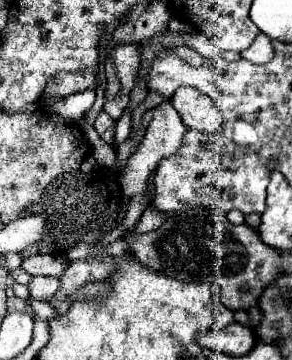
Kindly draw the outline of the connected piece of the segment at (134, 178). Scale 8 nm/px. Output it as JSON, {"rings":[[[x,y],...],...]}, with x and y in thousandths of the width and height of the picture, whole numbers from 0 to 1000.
{"rings":[[[565,275],[538,297],[524,297],[517,314],[524,314],[524,336],[503,353],[497,381],[490,381],[476,414],[442,436],[435,469],[428,469],[428,486],[421,486],[428,497],[414,497],[414,519],[421,519],[421,536],[435,547],[490,536],[490,531],[517,531],[517,486],[538,469],[538,453],[551,442],[565,442],[565,436],[606,425],[606,414],[620,408],[620,386],[627,386],[627,375],[640,364],[640,353],[627,347],[613,314],[599,308],[599,297],[586,292],[579,275]]]}

